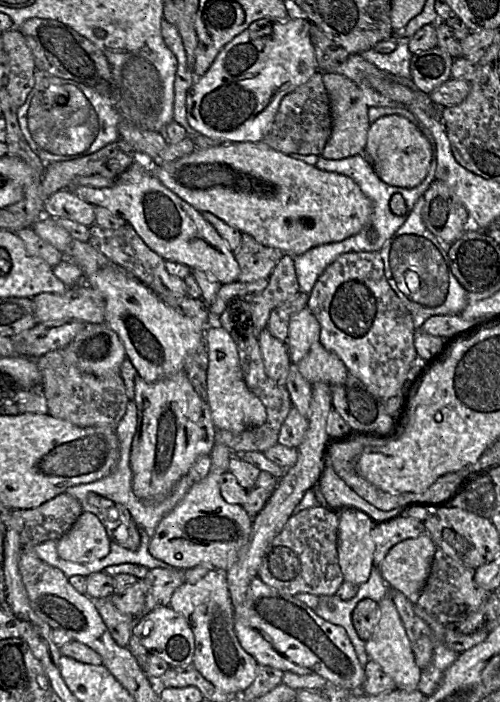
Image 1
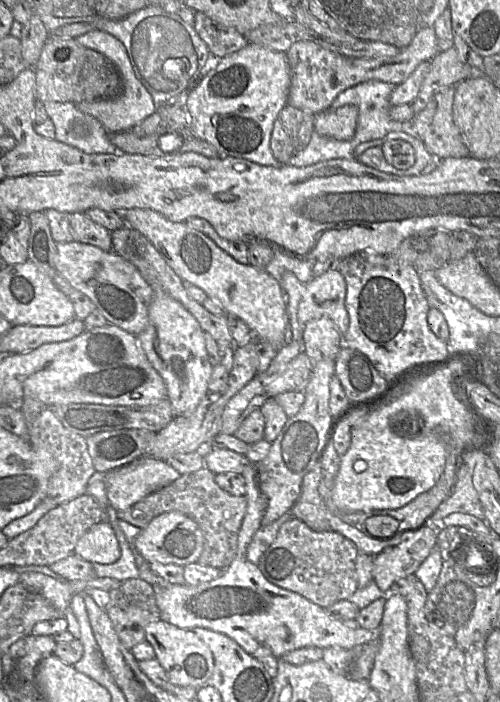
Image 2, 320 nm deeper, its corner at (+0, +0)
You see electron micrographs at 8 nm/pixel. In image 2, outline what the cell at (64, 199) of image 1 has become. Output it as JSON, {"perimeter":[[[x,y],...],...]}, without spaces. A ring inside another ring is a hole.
{"perimeter":[[[85,213],[69,214],[69,223],[74,241],[99,247],[101,250],[106,252],[112,251],[111,232],[105,227],[92,221]]]}

